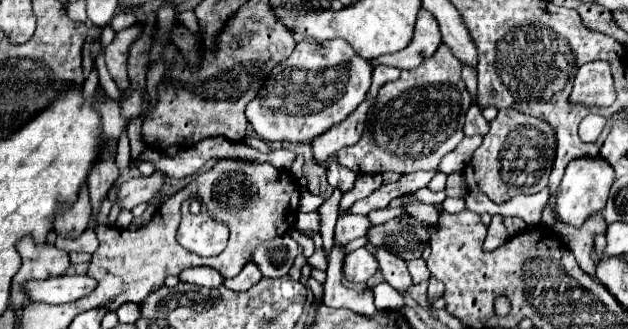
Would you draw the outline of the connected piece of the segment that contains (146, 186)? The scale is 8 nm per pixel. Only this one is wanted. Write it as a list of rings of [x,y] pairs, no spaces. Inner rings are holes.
[[[158,171],[150,177],[140,177],[140,179],[128,179],[124,181],[118,191],[116,191],[116,205],[120,209],[132,211],[140,203],[150,203],[150,199],[160,191],[164,177],[158,175]]]

